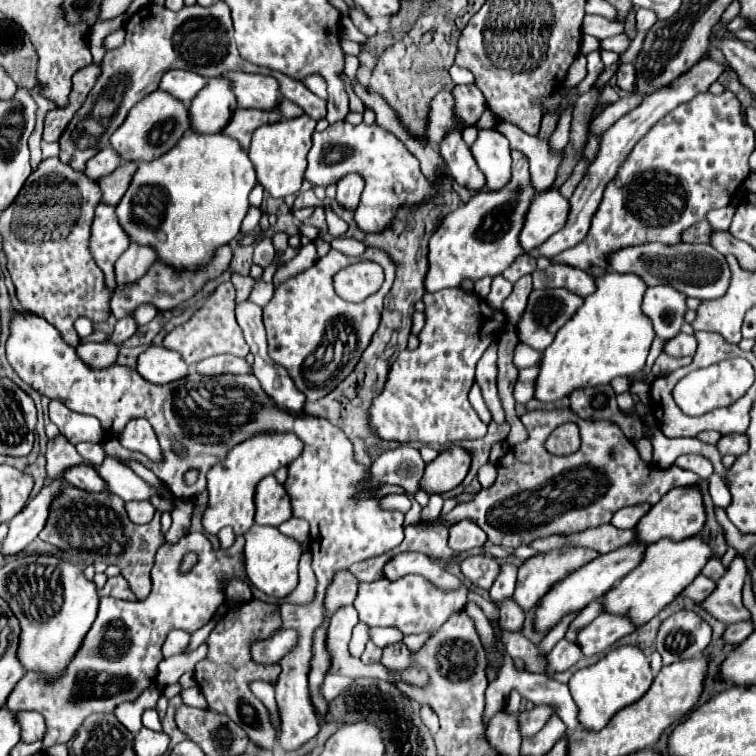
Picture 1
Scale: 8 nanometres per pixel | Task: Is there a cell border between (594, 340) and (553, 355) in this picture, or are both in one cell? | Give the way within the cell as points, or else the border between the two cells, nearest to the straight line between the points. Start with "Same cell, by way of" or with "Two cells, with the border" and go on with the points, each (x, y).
Same cell, by way of (562, 348)

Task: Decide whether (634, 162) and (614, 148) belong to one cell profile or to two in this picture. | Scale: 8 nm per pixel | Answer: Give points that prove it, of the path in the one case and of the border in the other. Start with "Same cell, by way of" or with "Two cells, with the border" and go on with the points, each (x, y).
Two cells, with the border (600, 205), (605, 185), (613, 180), (621, 163), (629, 155), (630, 150), (642, 136), (649, 132), (653, 125), (657, 124), (657, 121), (665, 117)

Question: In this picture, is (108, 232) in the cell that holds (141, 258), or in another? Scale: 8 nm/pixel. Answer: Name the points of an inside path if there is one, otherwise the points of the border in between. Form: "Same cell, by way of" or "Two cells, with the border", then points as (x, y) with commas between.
Two cells, with the border (116, 289), (114, 266), (115, 263), (119, 260), (119, 257), (123, 255), (123, 253), (129, 248), (129, 245), (131, 244)

